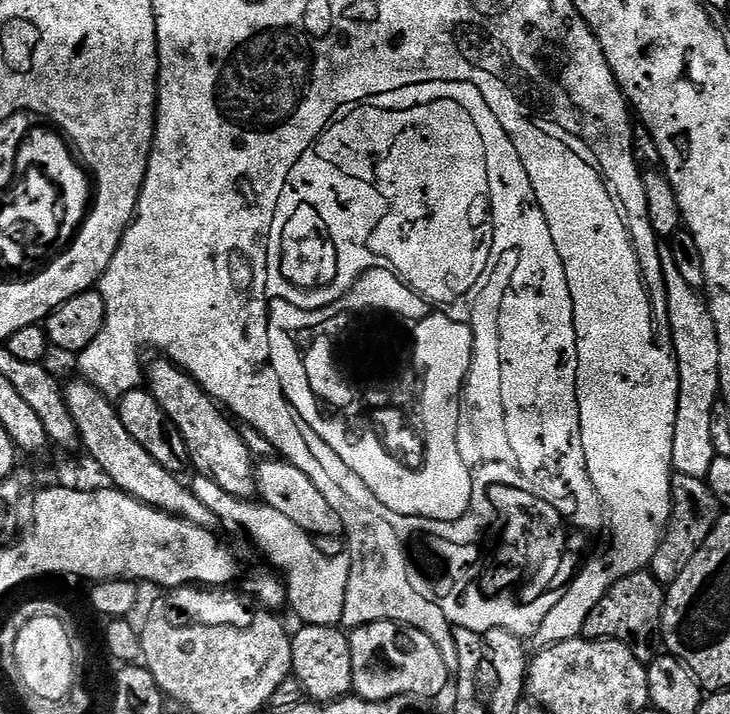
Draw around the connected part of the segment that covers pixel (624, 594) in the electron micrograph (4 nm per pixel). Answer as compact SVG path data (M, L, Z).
M645 570L642 572L632 572L626 575L623 575L620 579L617 579L616 583L612 585L611 588L608 589L607 595L603 597L596 604L592 613L588 616L588 620L584 623L584 631L583 635L587 637L589 640L622 640L625 642L637 642L636 640L644 640L647 636L657 635L658 629L661 627L661 616L663 614L664 601L665 601L665 593L666 588L665 585L660 585L658 581L655 580L654 577L651 576L651 571Z

